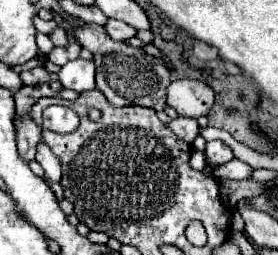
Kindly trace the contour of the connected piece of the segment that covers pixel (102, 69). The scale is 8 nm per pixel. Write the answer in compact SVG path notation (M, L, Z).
M68 22L64 24L66 30L74 30L80 46L88 48L94 54L96 62L96 88L106 96L106 100L116 106L146 106L154 108L156 112L166 108L166 88L172 82L170 70L156 60L154 56L148 56L142 48L134 48L126 42L112 40L106 30L98 24L88 24L84 28L72 28Z

